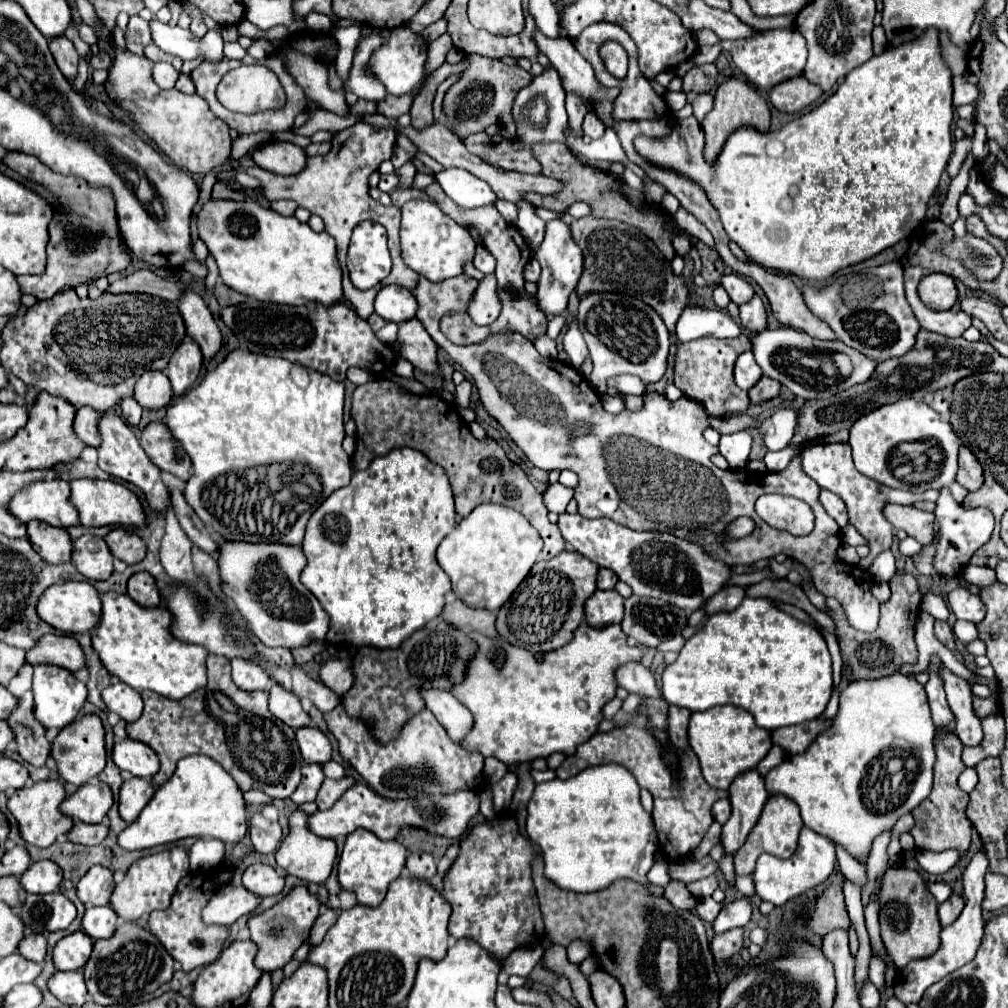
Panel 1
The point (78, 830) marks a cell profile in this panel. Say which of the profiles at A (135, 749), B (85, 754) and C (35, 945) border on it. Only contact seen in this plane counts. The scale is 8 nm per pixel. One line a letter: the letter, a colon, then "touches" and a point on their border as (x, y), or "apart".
A: apart
B: apart
C: apart

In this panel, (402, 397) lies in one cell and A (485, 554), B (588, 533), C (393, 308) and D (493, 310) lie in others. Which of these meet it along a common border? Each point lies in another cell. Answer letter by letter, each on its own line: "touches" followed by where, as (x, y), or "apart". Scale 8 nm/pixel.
A: touches (517, 511)
B: touches (560, 532)
C: apart
D: apart

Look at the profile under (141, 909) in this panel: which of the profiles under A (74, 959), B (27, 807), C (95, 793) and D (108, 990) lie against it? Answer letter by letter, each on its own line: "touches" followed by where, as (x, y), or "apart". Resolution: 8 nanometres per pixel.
A: apart
B: apart
C: apart
D: touches (129, 921)

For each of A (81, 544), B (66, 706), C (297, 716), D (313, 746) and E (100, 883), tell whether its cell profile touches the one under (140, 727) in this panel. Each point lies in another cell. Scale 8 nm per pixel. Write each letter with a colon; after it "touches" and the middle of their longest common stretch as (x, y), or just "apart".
A: apart
B: apart
C: touches (275, 715)
D: touches (298, 747)
E: apart

